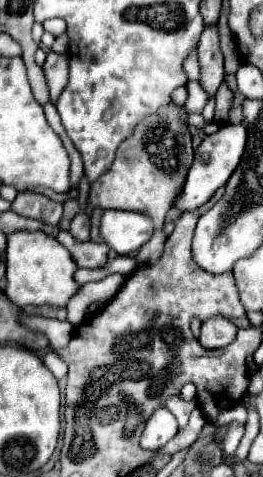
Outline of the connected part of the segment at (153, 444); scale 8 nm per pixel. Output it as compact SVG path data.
M166 407L156 409L156 413L152 413L152 419L148 419L148 423L144 427L144 433L140 437L140 447L146 451L158 451L176 433L178 433L176 417Z

